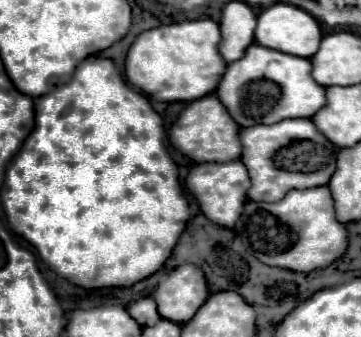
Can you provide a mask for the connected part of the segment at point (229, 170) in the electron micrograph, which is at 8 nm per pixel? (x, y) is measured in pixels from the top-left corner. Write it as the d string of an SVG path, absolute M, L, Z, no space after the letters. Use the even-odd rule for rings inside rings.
M239 159L227 163L199 163L191 169L187 177L187 187L197 197L201 211L211 221L223 227L233 227L237 223L237 217L241 217L241 209L245 207L249 185L251 185L249 173Z

